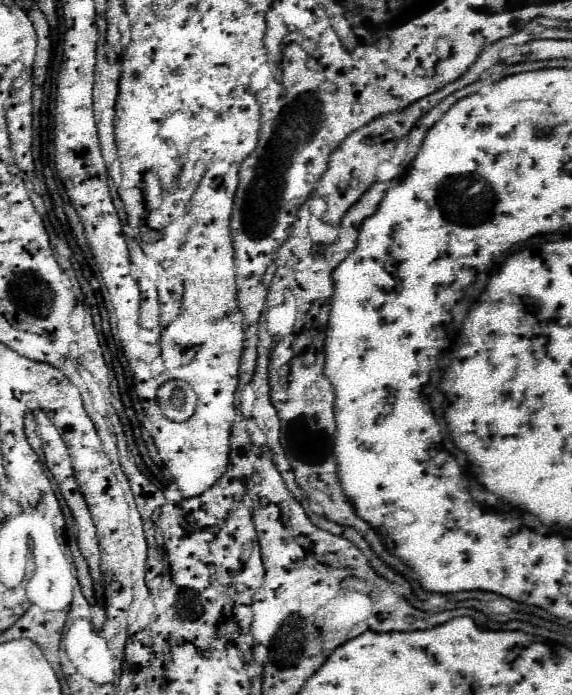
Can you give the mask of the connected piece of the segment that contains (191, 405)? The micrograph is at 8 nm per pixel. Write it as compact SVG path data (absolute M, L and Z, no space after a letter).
M168 380L158 388L158 406L168 420L188 420L196 408L196 392L184 380Z

